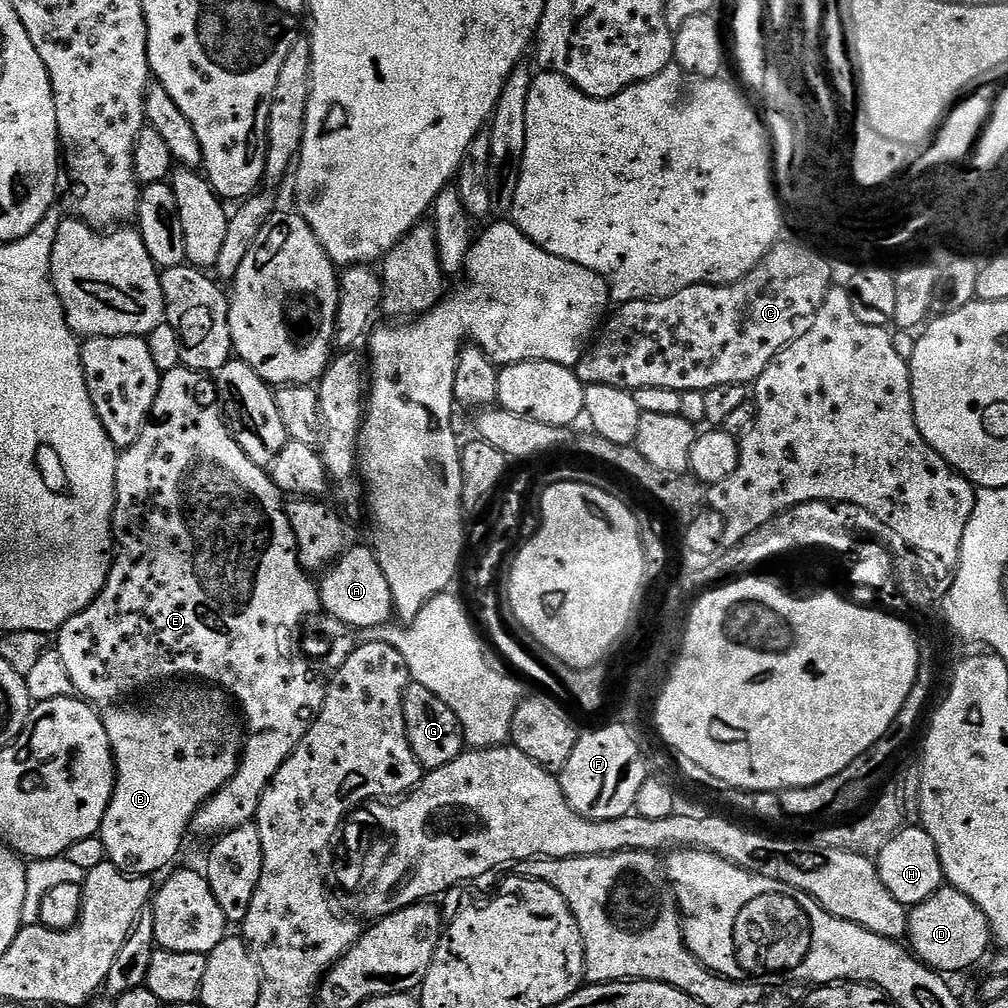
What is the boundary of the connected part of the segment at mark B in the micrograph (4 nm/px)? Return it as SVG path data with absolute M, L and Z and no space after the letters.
M215 686L196 687L200 688L180 688L165 704L145 712L120 708L124 706L103 709L104 729L112 747L112 762L116 765L116 785L98 837L105 847L107 863L129 876L151 877L152 872L162 871L179 854L196 811L230 782L240 765L242 720L233 701L227 692Z

